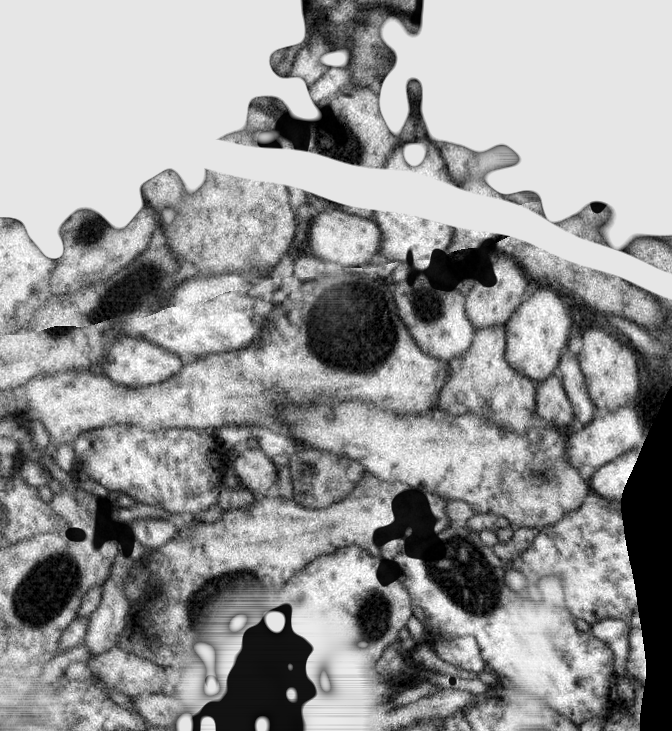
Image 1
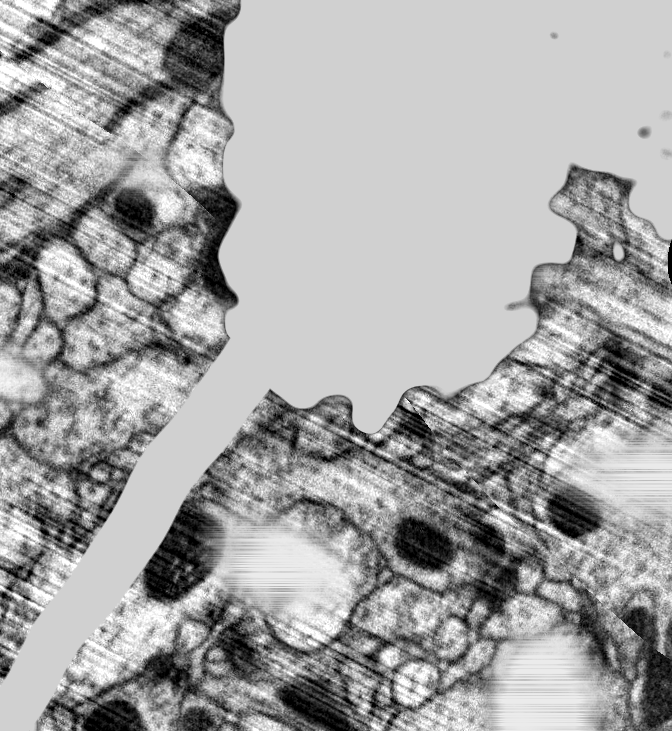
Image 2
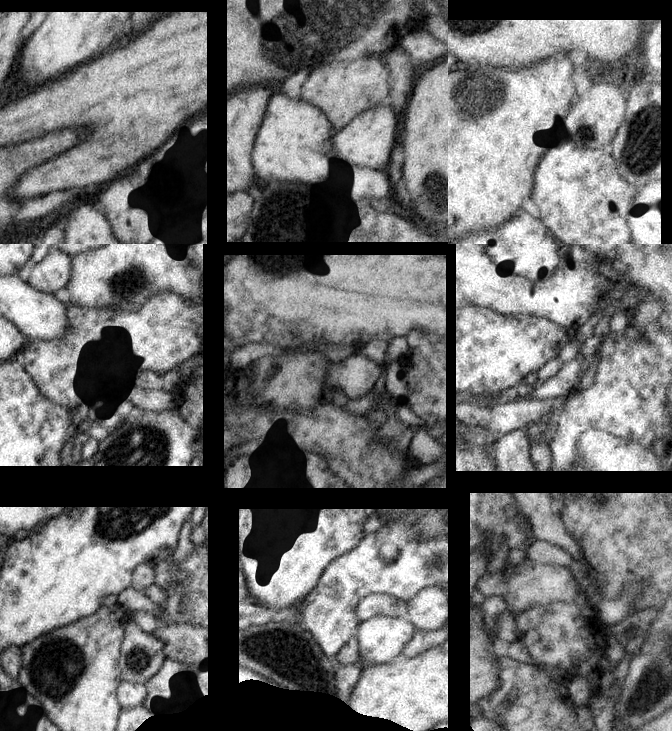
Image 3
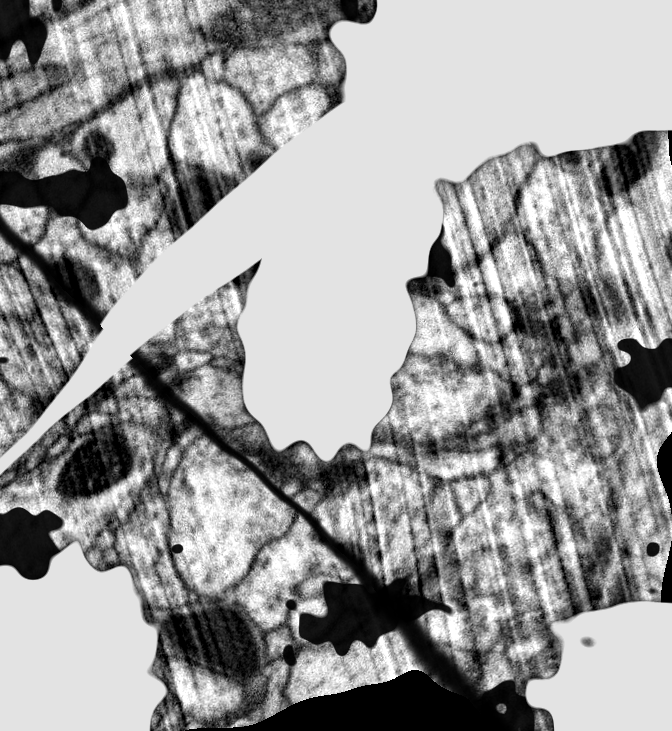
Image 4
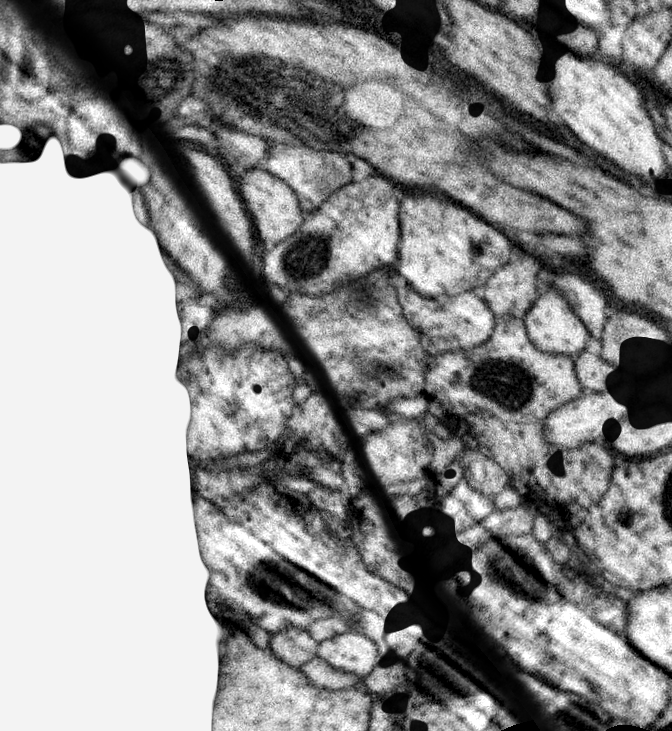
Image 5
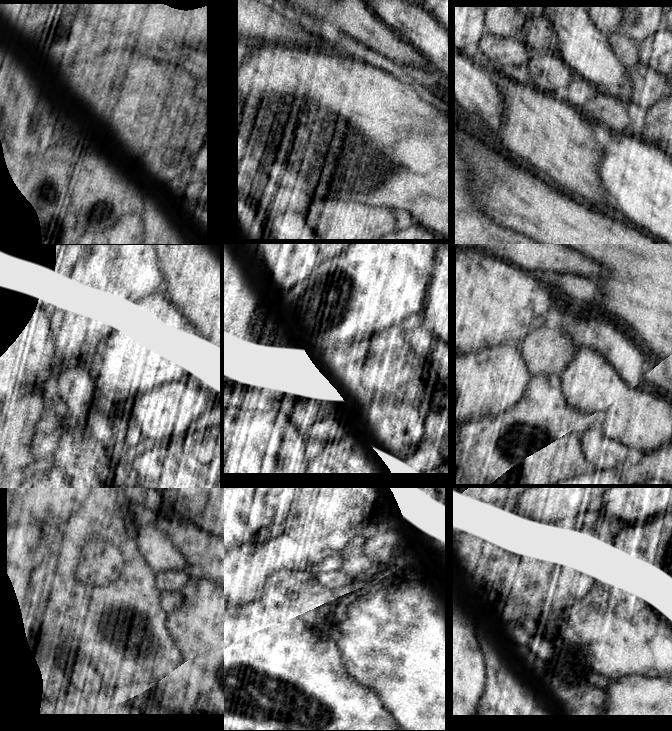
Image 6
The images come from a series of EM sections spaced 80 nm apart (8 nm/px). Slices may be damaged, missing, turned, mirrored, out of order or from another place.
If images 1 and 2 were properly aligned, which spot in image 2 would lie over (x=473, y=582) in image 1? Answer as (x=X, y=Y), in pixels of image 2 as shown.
(x=177, y=556)

